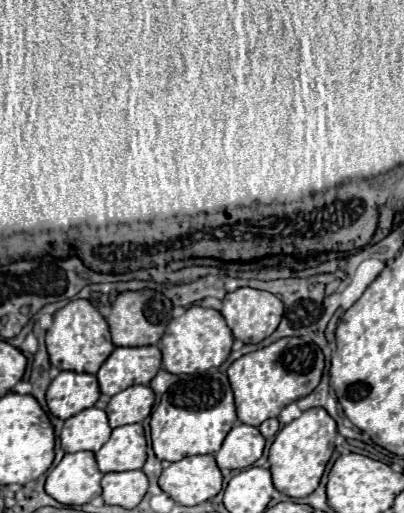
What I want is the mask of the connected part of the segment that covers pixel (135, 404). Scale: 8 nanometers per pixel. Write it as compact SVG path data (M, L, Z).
M132 385L120 393L116 393L108 407L108 419L110 427L130 425L130 423L142 423L154 405L154 391L148 385Z

